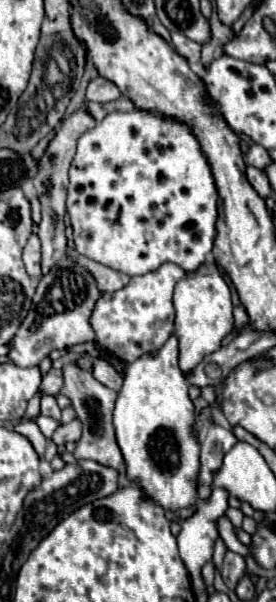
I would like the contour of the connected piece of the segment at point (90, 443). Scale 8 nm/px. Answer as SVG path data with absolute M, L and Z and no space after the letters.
M69 363L63 367L65 373L65 385L63 385L63 395L67 395L77 411L77 417L81 419L83 423L83 437L79 439L79 445L75 449L75 459L93 459L101 465L107 465L107 467L113 467L119 471L119 475L123 475L123 455L117 447L117 441L115 437L115 430L113 427L113 410L115 401L118 394L105 387L103 383L99 383L91 373L85 373L81 371L75 363Z

